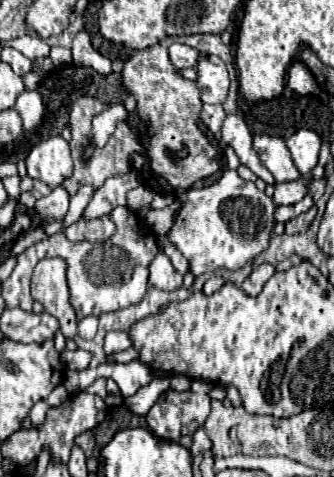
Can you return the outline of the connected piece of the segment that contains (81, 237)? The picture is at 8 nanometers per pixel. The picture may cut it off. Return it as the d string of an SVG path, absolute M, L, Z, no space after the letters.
M108 215L94 219L94 221L84 221L80 219L78 223L70 225L64 229L64 235L68 241L72 243L80 243L80 241L104 241L110 237L110 233L114 233L114 225L110 221Z

